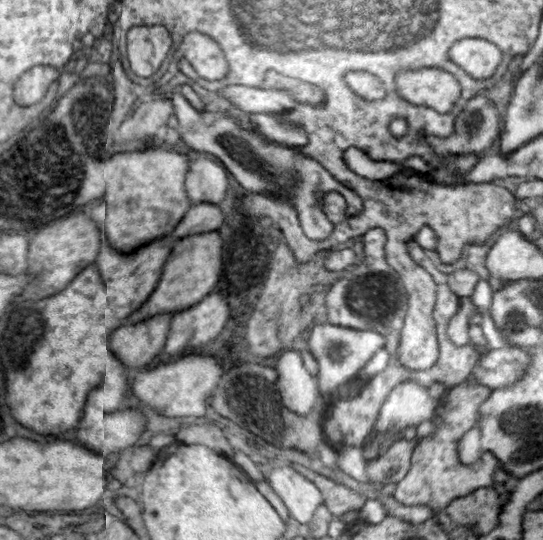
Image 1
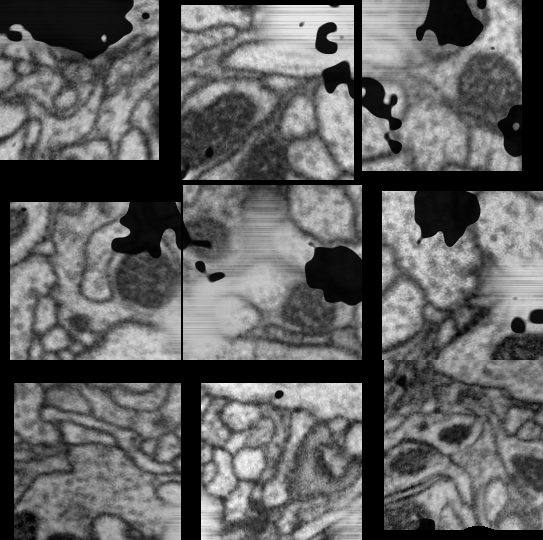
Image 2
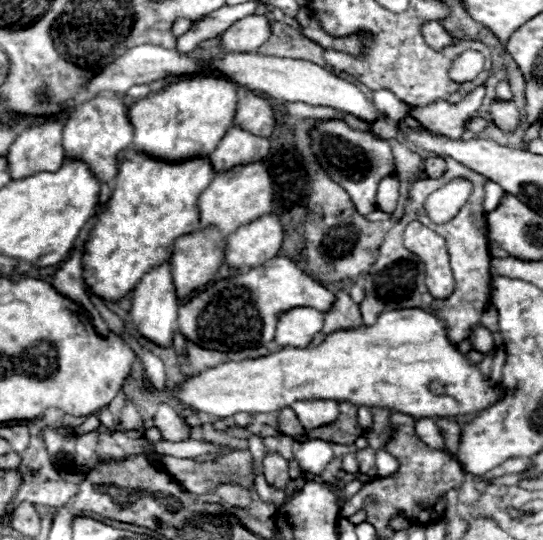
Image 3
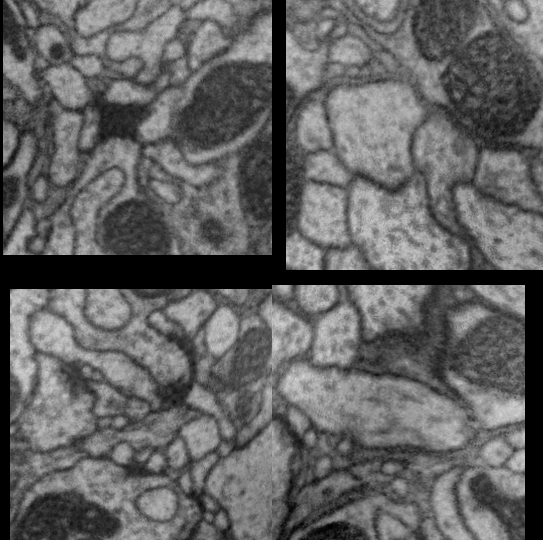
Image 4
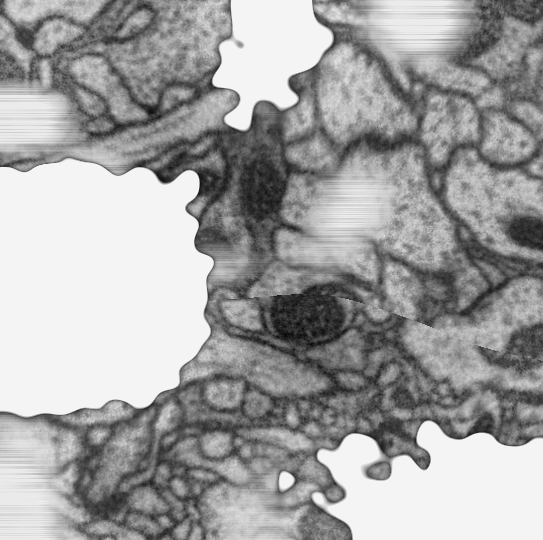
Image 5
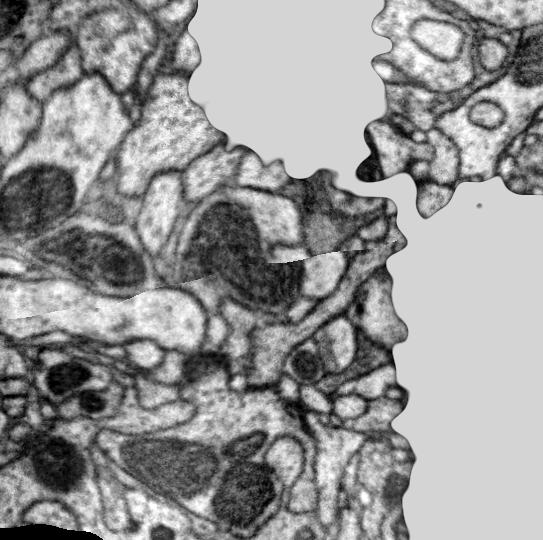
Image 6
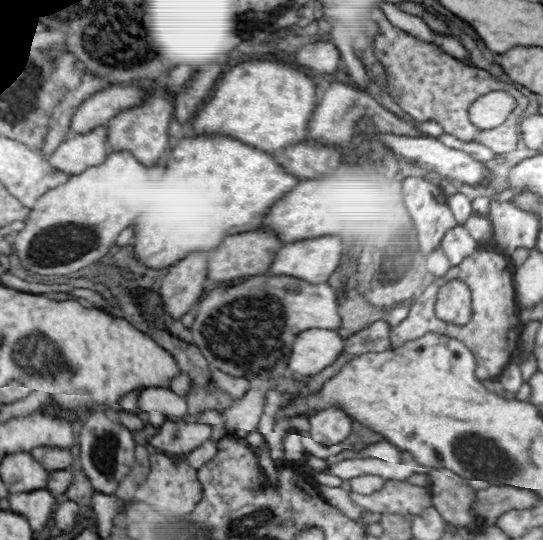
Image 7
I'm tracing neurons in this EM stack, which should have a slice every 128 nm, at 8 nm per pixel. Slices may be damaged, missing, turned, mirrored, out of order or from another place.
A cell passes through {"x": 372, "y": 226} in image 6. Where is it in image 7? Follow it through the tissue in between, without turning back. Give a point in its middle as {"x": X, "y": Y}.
{"x": 398, "y": 315}

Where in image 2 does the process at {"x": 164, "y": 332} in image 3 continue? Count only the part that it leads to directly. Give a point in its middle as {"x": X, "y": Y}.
{"x": 397, "y": 319}

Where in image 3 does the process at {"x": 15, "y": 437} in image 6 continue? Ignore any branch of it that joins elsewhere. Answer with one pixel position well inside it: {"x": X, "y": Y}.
{"x": 25, "y": 519}

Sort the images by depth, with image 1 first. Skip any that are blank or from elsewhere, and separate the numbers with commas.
1, 4, 2, 3, 5, 7, 6

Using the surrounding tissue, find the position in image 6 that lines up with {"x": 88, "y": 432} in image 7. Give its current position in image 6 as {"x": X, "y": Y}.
{"x": 46, "y": 370}

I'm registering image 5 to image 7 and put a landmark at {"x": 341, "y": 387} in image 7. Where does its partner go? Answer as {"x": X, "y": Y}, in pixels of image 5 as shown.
{"x": 218, "y": 337}

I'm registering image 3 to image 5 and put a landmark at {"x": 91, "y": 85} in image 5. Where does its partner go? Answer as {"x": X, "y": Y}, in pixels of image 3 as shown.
{"x": 461, "y": 79}

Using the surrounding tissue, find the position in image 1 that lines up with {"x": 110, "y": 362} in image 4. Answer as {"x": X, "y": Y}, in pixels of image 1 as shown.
{"x": 404, "y": 410}

